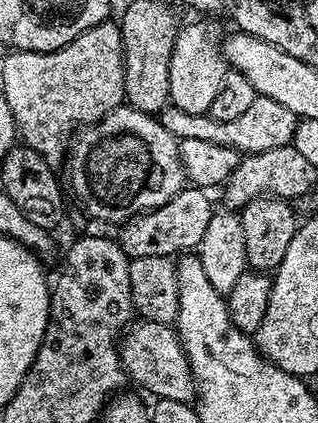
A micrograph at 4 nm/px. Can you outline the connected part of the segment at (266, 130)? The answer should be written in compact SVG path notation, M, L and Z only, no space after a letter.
M258 95L254 103L247 110L235 117L232 121L215 121L208 115L192 115L183 113L183 109L172 105L166 106L159 115L163 129L171 133L179 141L183 139L195 139L211 141L215 145L223 145L241 152L242 156L258 155L267 153L267 149L279 149L292 144L293 134L299 122L299 116L291 113L284 105L279 105L279 101L271 101L271 97Z

